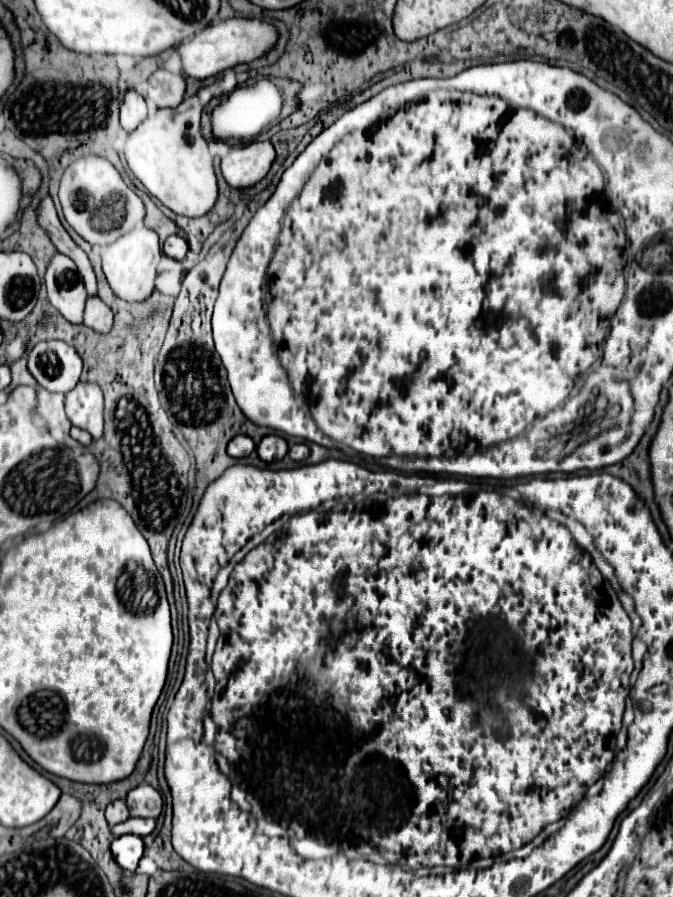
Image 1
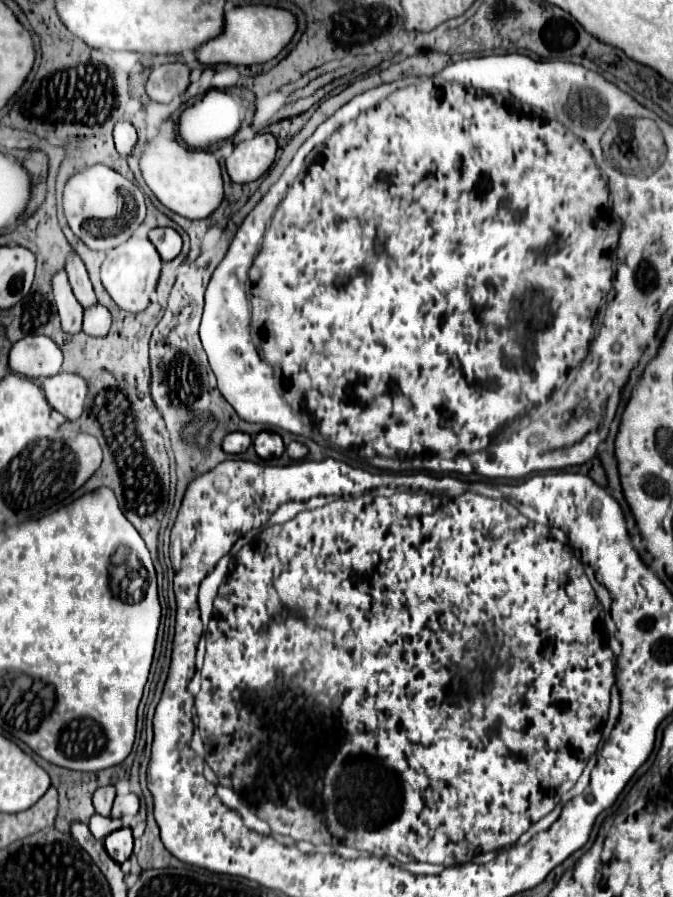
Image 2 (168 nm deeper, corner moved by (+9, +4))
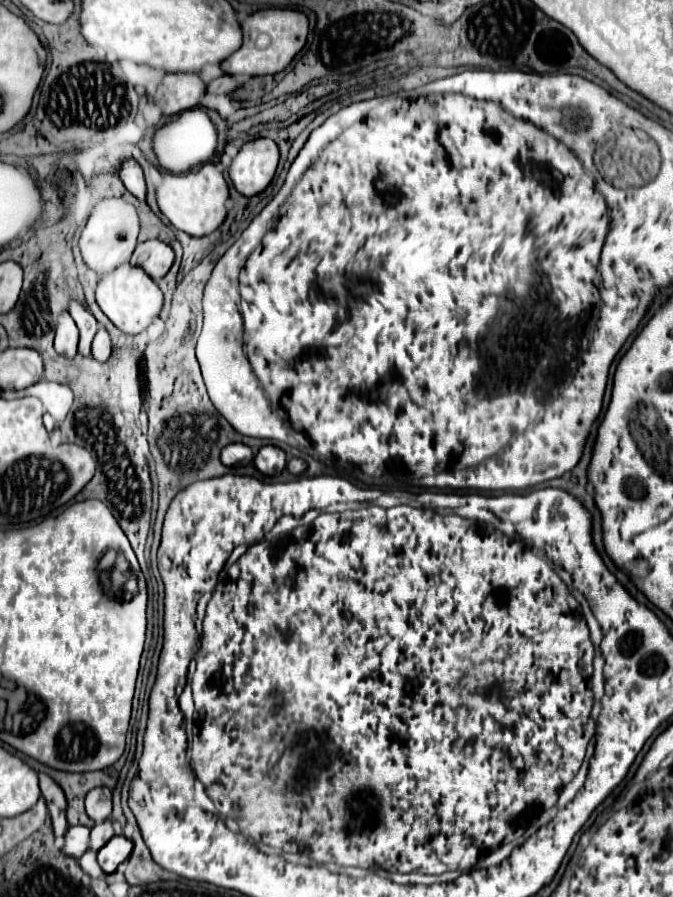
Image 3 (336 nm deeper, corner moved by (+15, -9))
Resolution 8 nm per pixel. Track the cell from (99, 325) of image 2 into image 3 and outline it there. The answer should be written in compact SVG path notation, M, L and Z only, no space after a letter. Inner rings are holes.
M99 327L95 339L93 339L93 357L101 363L105 363L111 357L111 339L105 327Z

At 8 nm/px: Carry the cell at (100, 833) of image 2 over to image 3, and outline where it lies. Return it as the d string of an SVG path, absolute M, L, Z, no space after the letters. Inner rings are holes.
M83 825L69 827L59 851L67 857L81 857L89 845L89 829Z

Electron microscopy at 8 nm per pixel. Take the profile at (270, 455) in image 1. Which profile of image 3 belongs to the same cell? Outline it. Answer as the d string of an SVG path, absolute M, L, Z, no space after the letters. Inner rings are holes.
M275 445L261 447L259 453L255 455L255 467L263 475L277 475L285 469L285 465L287 465L287 455L283 449L279 449Z

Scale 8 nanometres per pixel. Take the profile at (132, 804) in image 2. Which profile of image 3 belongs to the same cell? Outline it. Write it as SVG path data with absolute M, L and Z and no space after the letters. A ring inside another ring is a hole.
M103 821L99 825L95 825L89 833L89 851L99 851L111 837L113 837L113 827L111 827L111 821Z

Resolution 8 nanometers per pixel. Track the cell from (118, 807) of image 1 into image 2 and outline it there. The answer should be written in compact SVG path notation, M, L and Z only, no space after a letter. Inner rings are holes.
M113 786L99 788L99 790L95 792L95 796L93 796L95 812L97 812L97 814L101 814L101 816L109 816L109 814L111 814L113 800L115 800L115 788L113 788Z

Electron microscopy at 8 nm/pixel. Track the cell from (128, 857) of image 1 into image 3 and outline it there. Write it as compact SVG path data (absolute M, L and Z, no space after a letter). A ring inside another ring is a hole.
M115 835L105 847L99 849L99 865L105 873L113 873L129 855L131 855L131 849L133 849L133 843L131 839L123 837L123 835Z

